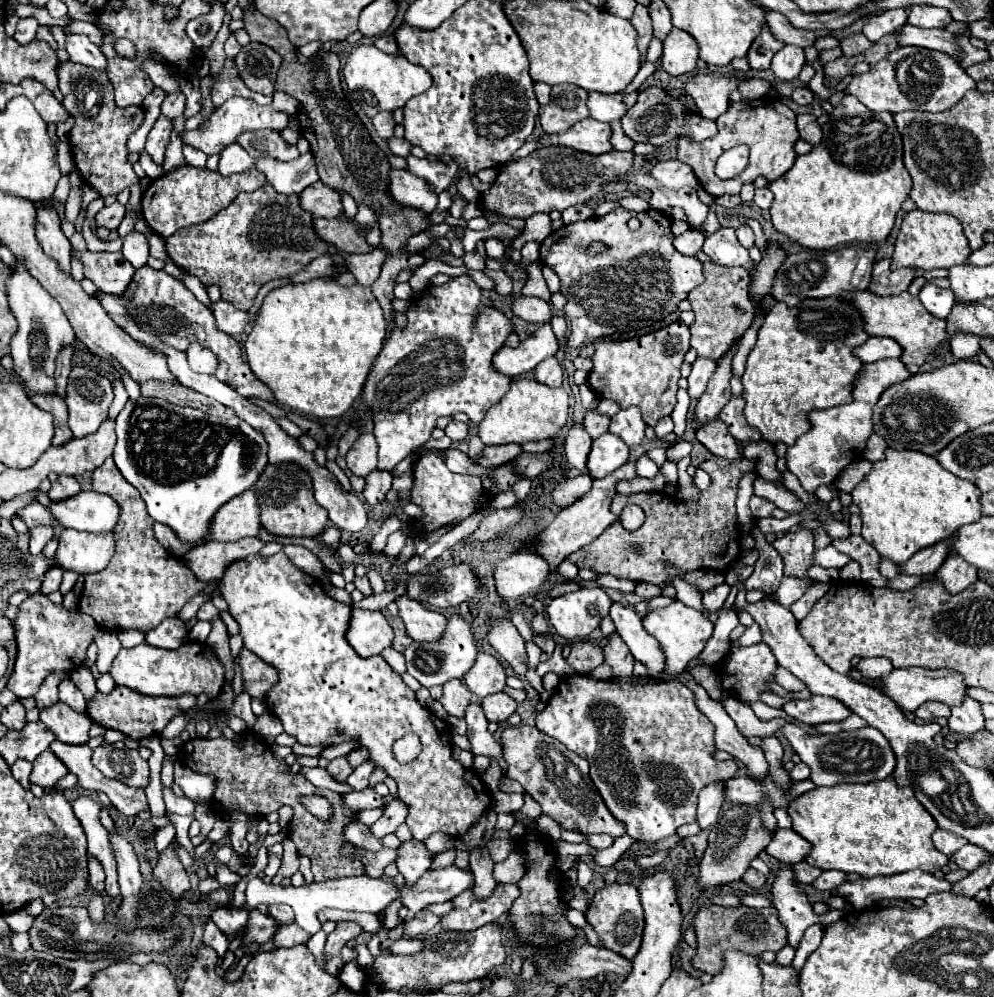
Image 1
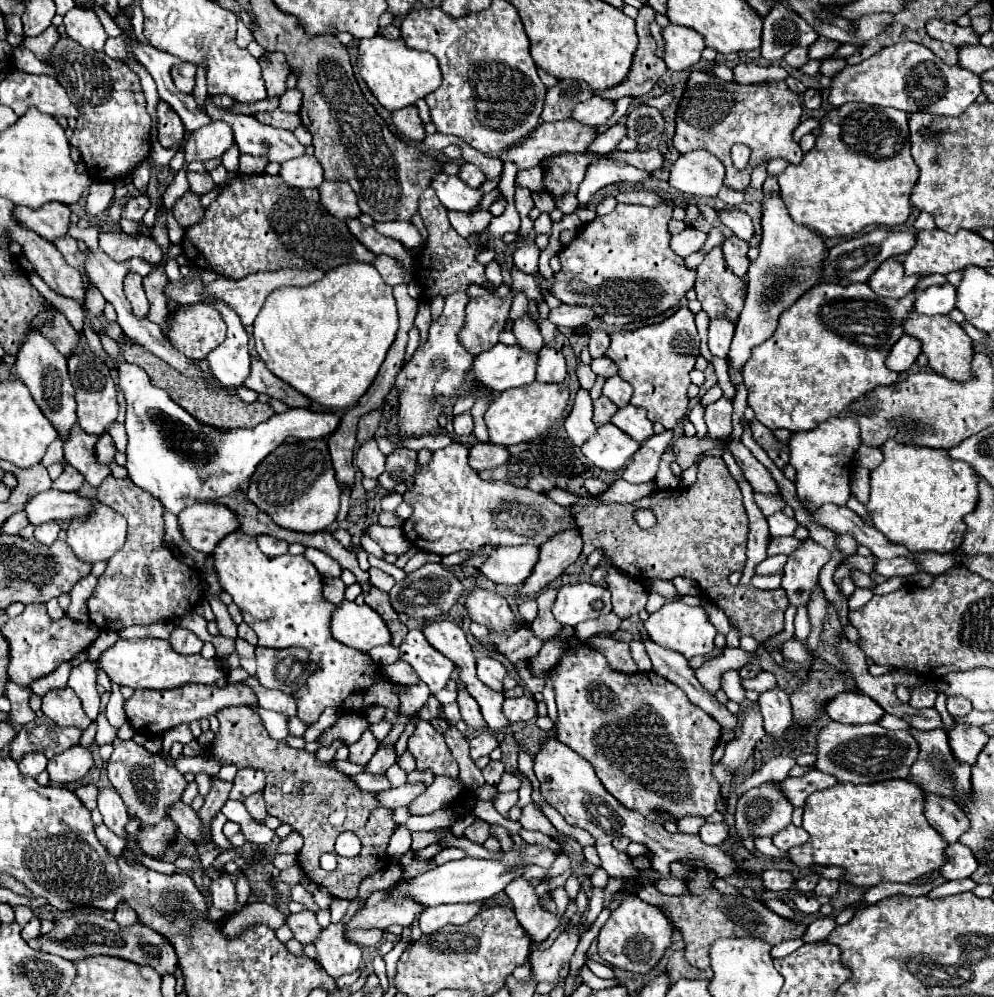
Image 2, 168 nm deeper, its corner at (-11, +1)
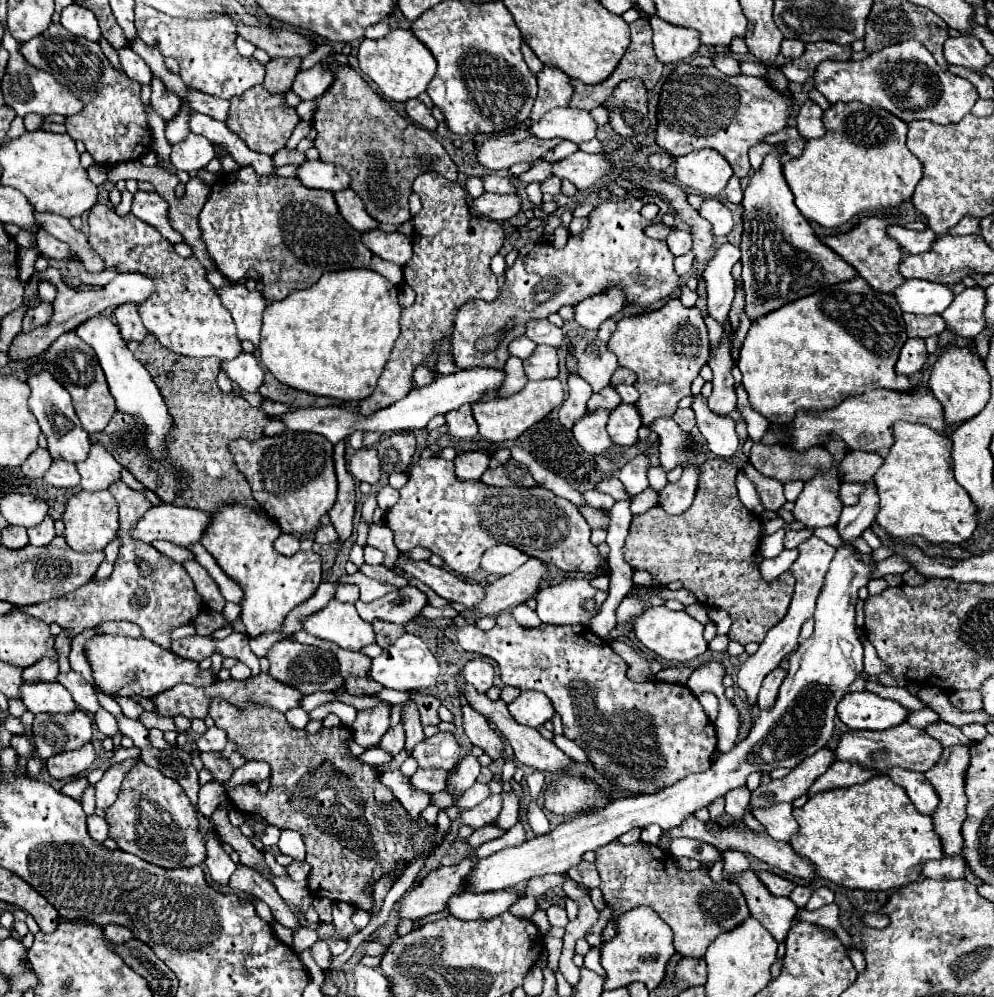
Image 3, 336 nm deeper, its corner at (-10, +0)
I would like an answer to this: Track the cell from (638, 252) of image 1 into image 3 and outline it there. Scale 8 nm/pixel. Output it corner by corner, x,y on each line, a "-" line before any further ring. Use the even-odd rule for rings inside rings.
644,196
644,198
624,198
602,202
596,206
588,220
588,228
576,236
570,236
564,248
554,248
550,242
544,244
526,244
520,248
520,256
514,266
504,272
504,286
500,296
494,302
474,300
472,304
464,304
464,308
456,314
456,328
452,340
452,352
456,366
460,370
470,368
496,368
502,370
510,352
508,344
524,336
526,322
546,318
552,312
558,312
562,306
576,306
588,296
596,292
604,292
604,286
620,284
624,288
630,304
638,304
640,308
650,308
658,300
666,300
678,286
680,278
674,272
674,256
668,250
666,242
650,240
644,236
644,228
650,224
658,224
662,216
668,212
668,204
660,196
-
648,202
654,202
660,212
654,220
646,220
640,214
640,208
-
508,320
516,320
516,328
508,332
502,340
502,346
496,352
476,352
474,342
480,336
496,334
504,328

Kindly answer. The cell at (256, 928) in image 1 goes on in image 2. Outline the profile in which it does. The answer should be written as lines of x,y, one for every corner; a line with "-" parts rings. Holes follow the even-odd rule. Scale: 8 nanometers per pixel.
301,911
301,913
293,913
285,919
285,925
291,929
293,939
297,939
299,943
311,943
313,935
317,935
317,931
321,929
315,913
311,911

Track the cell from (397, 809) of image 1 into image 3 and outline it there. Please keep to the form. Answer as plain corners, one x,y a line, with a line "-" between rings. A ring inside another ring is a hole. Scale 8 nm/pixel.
470,754
458,764
458,768
454,772
450,772
450,776
448,776
448,790
464,792
464,790
472,788
476,778
478,778
478,774
480,774
480,762

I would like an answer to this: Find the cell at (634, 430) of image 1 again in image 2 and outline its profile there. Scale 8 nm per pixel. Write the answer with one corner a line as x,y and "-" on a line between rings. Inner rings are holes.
627,405
619,409
613,415
611,423
617,425
621,431
625,431
637,443
643,443
653,435
653,423
647,419
647,411
635,405

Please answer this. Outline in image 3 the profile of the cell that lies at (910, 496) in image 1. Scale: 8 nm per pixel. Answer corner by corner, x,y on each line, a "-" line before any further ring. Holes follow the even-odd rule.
900,422
894,428
896,442
892,444
884,464
874,474
874,482
880,492
880,512
876,522
892,536
924,536
932,544
962,544
966,542
978,526
978,506
972,502
970,494
954,480
952,472
952,440
940,432
934,432
924,424

